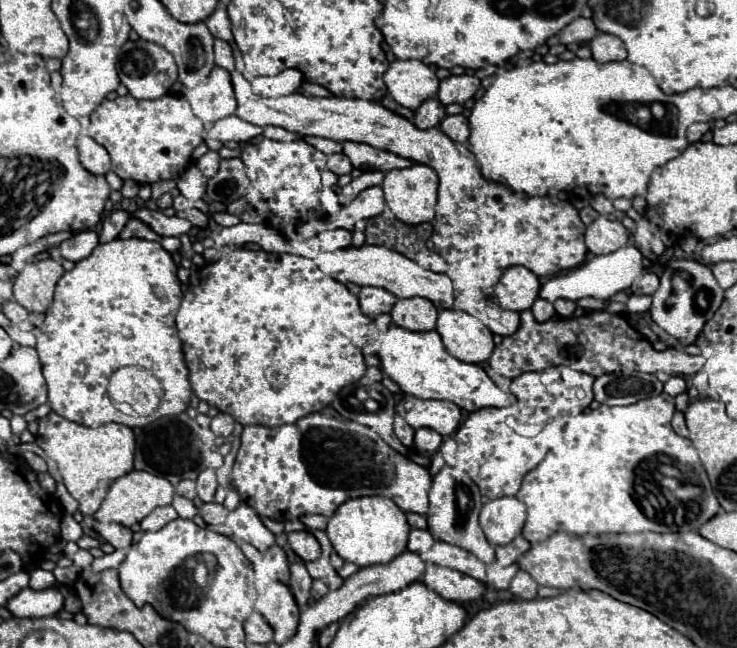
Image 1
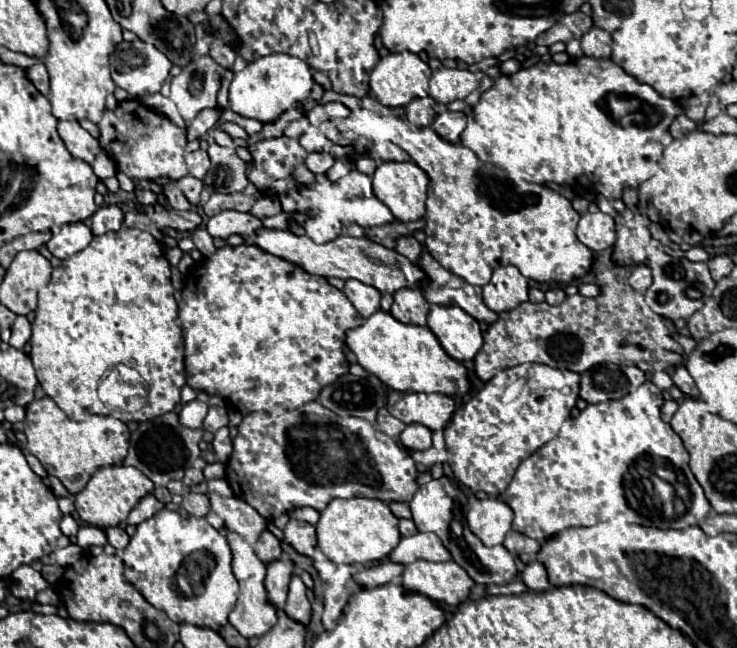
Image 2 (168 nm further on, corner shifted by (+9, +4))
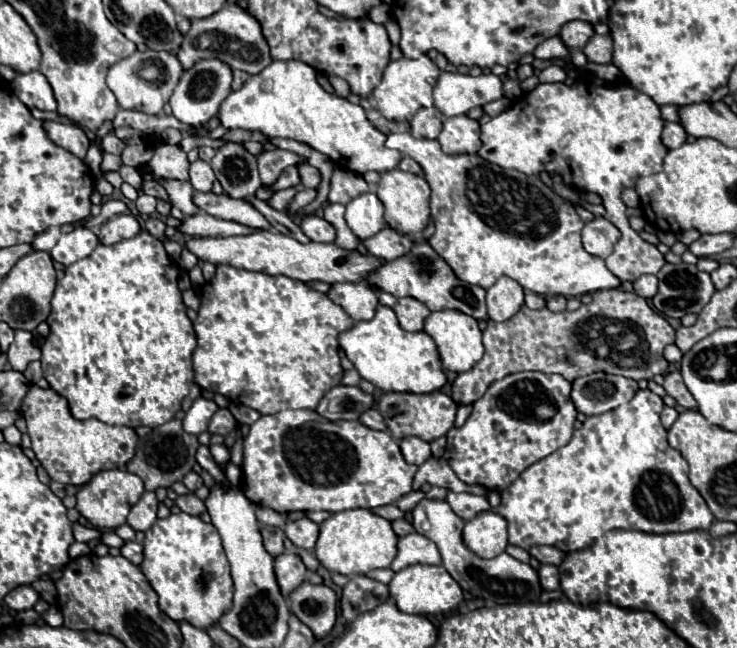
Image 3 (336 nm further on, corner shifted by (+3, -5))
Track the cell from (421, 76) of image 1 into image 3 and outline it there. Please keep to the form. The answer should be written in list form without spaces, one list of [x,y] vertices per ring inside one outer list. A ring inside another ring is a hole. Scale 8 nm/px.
[[[421,56],[419,60],[399,58],[395,62],[389,62],[389,66],[383,72],[381,84],[373,90],[377,110],[389,120],[409,122],[419,108],[433,106],[433,88],[437,84],[437,78],[439,78],[439,68],[429,56]]]

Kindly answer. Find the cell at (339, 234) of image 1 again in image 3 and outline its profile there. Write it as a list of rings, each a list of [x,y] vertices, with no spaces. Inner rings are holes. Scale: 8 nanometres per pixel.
[[[315,214],[305,216],[301,220],[301,230],[313,240],[313,242],[335,242],[337,230],[333,224],[329,224],[325,218],[319,218]]]

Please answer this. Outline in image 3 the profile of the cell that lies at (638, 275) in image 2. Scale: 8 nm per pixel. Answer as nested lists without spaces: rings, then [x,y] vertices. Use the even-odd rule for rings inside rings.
[[[643,274],[633,282],[633,290],[635,294],[643,296],[643,298],[653,298],[657,294],[657,278],[651,274]]]

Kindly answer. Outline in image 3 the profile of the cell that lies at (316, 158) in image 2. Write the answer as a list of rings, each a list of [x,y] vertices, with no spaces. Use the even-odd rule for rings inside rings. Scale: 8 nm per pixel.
[[[307,162],[299,164],[299,176],[301,176],[301,184],[305,188],[317,188],[319,182],[321,182],[321,172]]]

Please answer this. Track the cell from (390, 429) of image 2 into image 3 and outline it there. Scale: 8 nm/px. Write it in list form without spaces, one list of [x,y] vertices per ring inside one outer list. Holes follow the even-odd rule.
[[[369,410],[367,414],[363,414],[361,422],[363,422],[365,426],[373,428],[373,430],[381,430],[381,432],[387,432],[387,422],[385,422],[385,418],[383,418],[383,416],[381,416],[377,410]]]

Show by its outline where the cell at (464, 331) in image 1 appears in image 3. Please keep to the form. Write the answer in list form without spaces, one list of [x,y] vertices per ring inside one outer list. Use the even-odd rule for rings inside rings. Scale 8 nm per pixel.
[[[441,310],[441,312],[431,312],[427,316],[425,328],[423,328],[437,344],[441,362],[445,370],[451,372],[467,372],[471,370],[481,358],[483,358],[483,342],[481,342],[481,330],[475,318],[459,312],[459,310]]]

